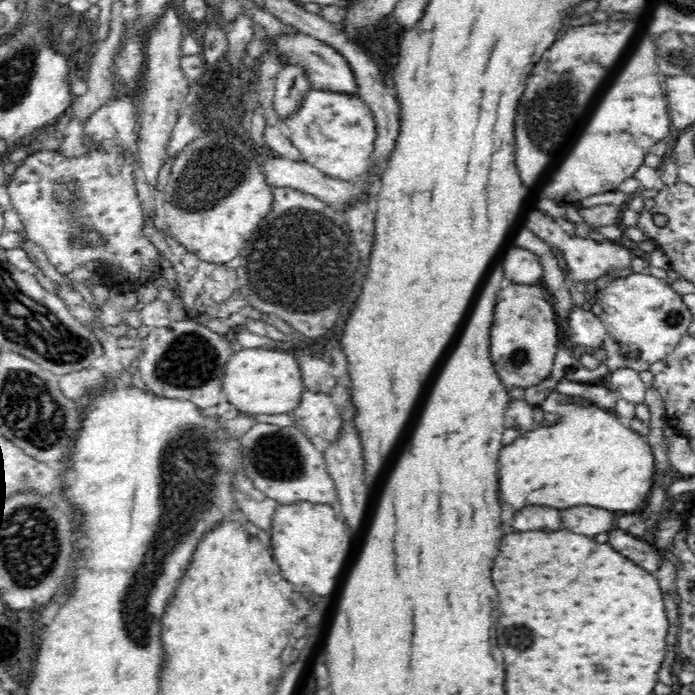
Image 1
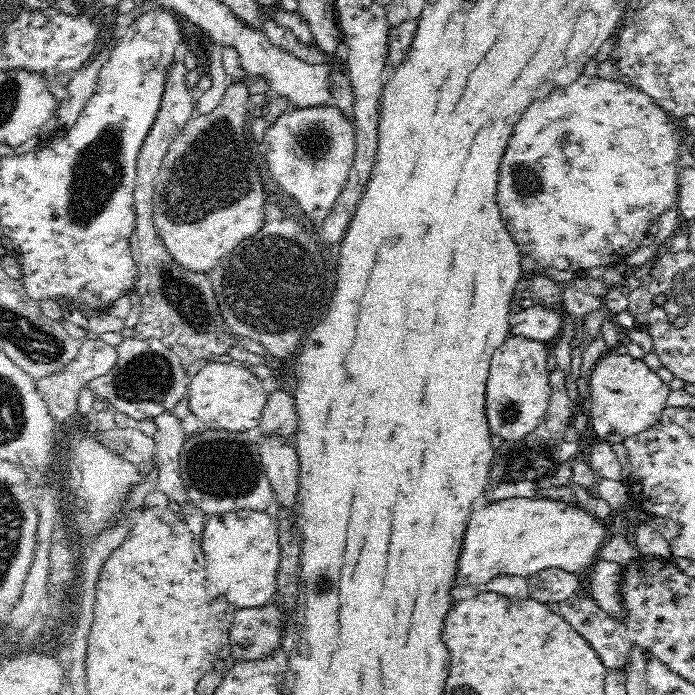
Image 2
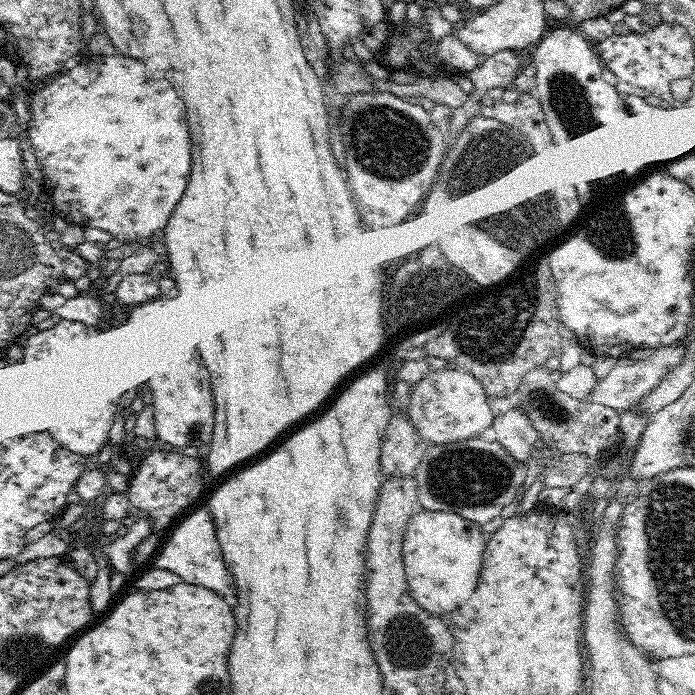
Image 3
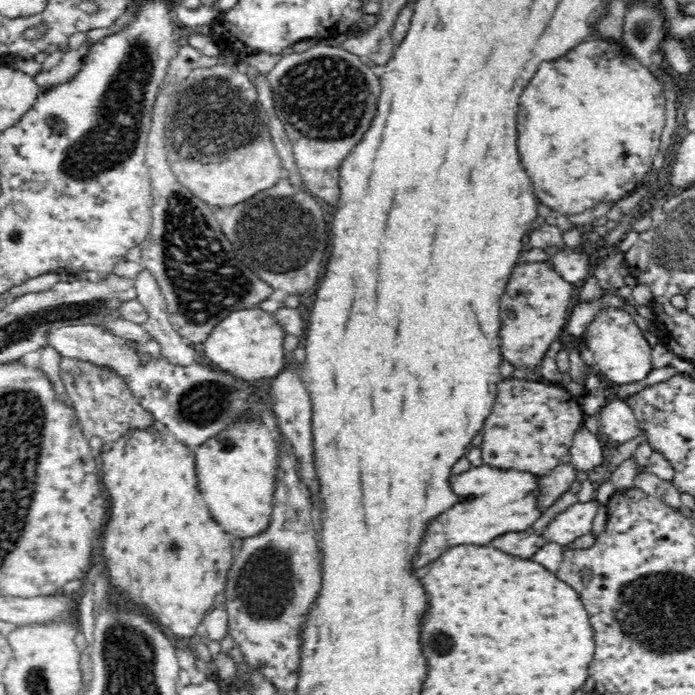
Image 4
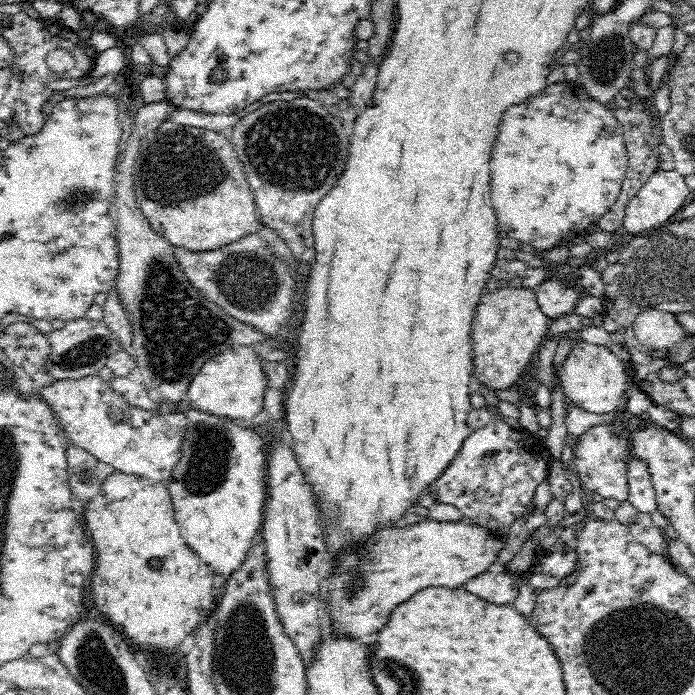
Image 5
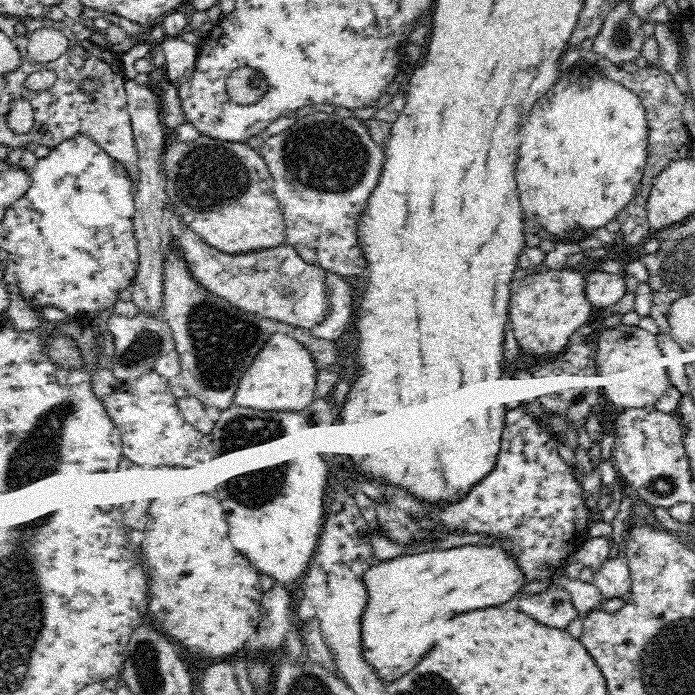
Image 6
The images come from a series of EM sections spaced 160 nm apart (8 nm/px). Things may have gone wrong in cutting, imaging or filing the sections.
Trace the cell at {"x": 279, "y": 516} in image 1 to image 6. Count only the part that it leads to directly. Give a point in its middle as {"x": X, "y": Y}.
{"x": 270, "y": 482}

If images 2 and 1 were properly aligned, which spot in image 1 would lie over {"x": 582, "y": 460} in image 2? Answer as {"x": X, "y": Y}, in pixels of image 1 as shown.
{"x": 609, "y": 391}

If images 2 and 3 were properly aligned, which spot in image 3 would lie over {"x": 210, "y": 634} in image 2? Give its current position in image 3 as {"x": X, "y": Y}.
{"x": 468, "y": 650}

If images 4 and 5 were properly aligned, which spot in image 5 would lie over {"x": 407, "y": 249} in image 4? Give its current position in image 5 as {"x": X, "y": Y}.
{"x": 374, "y": 291}

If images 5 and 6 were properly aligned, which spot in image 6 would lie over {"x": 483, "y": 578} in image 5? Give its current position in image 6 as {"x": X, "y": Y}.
{"x": 533, "y": 594}

